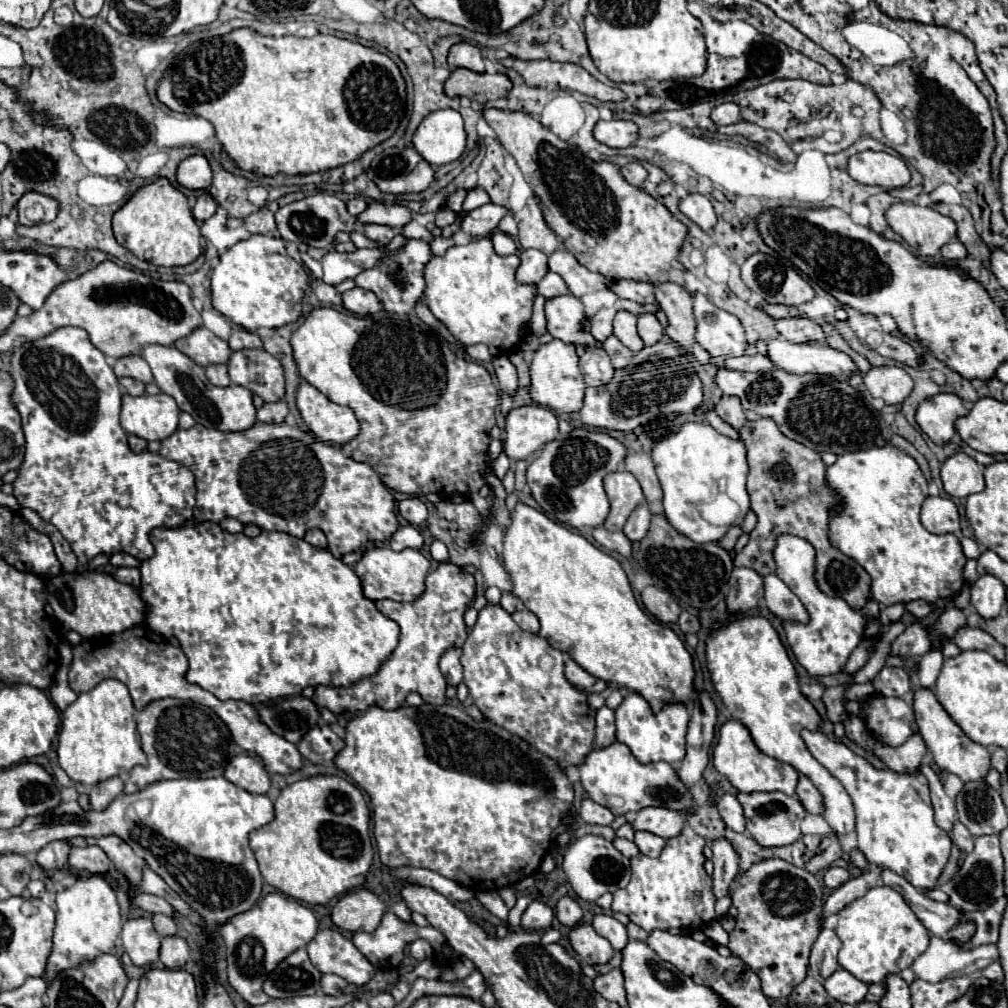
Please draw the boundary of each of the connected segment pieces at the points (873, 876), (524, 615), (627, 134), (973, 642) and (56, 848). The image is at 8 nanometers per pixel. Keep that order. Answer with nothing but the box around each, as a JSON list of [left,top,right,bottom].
[[822,867,882,921],[512,611,540,633],[594,119,640,149],[952,627,1006,663],[36,841,70,871]]

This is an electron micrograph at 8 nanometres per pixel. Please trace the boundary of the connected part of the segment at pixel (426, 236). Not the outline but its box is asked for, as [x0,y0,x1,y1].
[401,220,433,242]

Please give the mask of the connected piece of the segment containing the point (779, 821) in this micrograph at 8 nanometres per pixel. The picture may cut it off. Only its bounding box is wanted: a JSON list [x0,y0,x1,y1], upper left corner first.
[736,791,806,847]

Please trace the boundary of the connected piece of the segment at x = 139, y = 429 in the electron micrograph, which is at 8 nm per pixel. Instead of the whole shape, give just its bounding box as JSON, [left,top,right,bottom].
[120,393,178,441]

